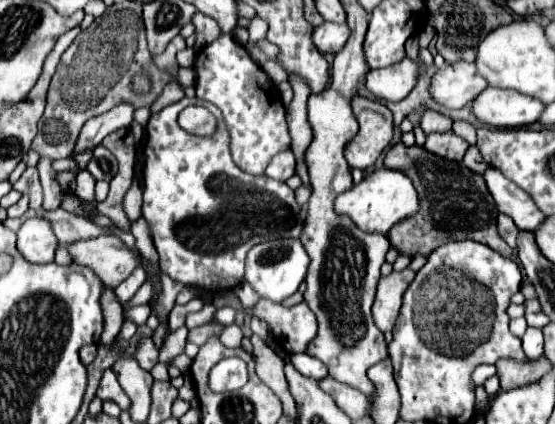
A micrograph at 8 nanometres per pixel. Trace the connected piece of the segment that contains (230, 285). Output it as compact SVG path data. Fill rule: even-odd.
M184 97L182 101L164 107L160 113L154 113L146 125L146 135L142 216L149 223L159 255L159 267L174 281L206 291L234 289L244 281L246 253L254 245L270 239L300 237L304 223L300 221L300 207L294 201L294 191L284 181L276 181L266 175L242 173L242 169L236 167L230 155L230 135L222 119L222 111L216 105L196 97ZM188 105L202 105L216 117L218 131L214 137L190 135L178 127L178 113Z

